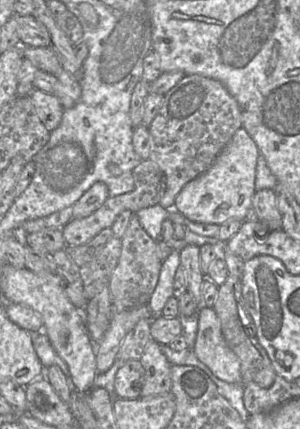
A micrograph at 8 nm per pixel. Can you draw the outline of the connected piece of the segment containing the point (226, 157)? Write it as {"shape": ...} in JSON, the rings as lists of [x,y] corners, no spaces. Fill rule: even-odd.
{"shape":[[[238,129],[212,166],[188,182],[175,198],[174,207],[191,221],[222,224],[228,220],[245,221],[256,192],[256,166],[259,149],[247,131]]]}

